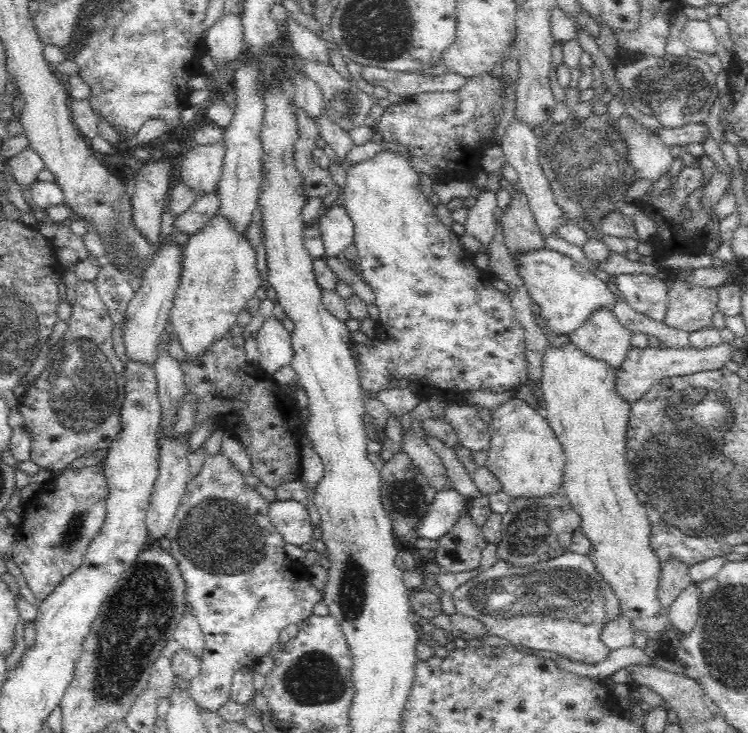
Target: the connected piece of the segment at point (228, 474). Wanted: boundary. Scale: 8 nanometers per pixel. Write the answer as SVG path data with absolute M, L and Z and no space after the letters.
M218 454L206 458L200 474L187 484L173 522L168 524L165 537L170 540L169 552L177 560L187 588L188 606L206 641L199 675L188 682L188 691L198 708L217 712L219 707L229 702L234 672L253 669L270 646L278 641L286 626L306 620L312 615L314 604L323 600L310 580L300 576L294 562L288 562L284 541L270 523L267 508L268 502L246 486L240 471L234 470L228 459Z

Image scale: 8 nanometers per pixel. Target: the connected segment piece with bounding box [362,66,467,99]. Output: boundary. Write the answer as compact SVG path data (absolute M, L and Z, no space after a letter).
M363 66L362 76L374 88L382 87L404 99L420 93L456 92L467 81L452 72L443 75L403 73L375 66Z

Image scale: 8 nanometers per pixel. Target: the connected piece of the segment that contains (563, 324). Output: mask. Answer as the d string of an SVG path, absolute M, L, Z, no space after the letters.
M544 247L534 252L514 256L516 271L526 286L529 298L540 307L540 314L546 322L548 333L553 336L569 336L588 320L598 309L614 312L616 300L614 287L600 281L592 272L587 272L570 256Z

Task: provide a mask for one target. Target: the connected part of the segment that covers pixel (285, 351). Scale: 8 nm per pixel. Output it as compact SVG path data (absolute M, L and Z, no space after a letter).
M270 317L256 333L257 350L260 362L258 366L270 375L281 368L291 366L293 344L291 336L276 317Z

